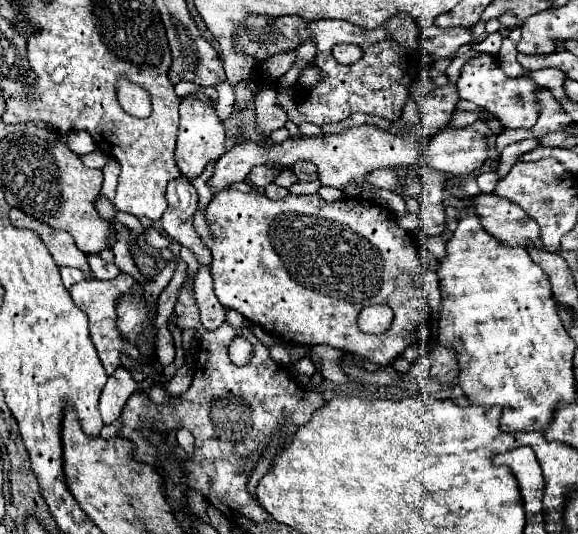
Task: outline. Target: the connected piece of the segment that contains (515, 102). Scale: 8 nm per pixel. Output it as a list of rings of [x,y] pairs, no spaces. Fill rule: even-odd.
[[[481,55],[481,57],[475,57],[469,63],[465,63],[461,69],[457,87],[459,87],[459,95],[463,99],[469,99],[475,105],[479,105],[481,109],[495,113],[499,117],[499,121],[503,123],[503,127],[507,127],[507,129],[521,129],[521,127],[527,129],[527,127],[535,125],[535,119],[539,115],[535,89],[539,85],[529,77],[517,77],[517,79],[507,77],[499,69],[499,63],[493,55]]]

